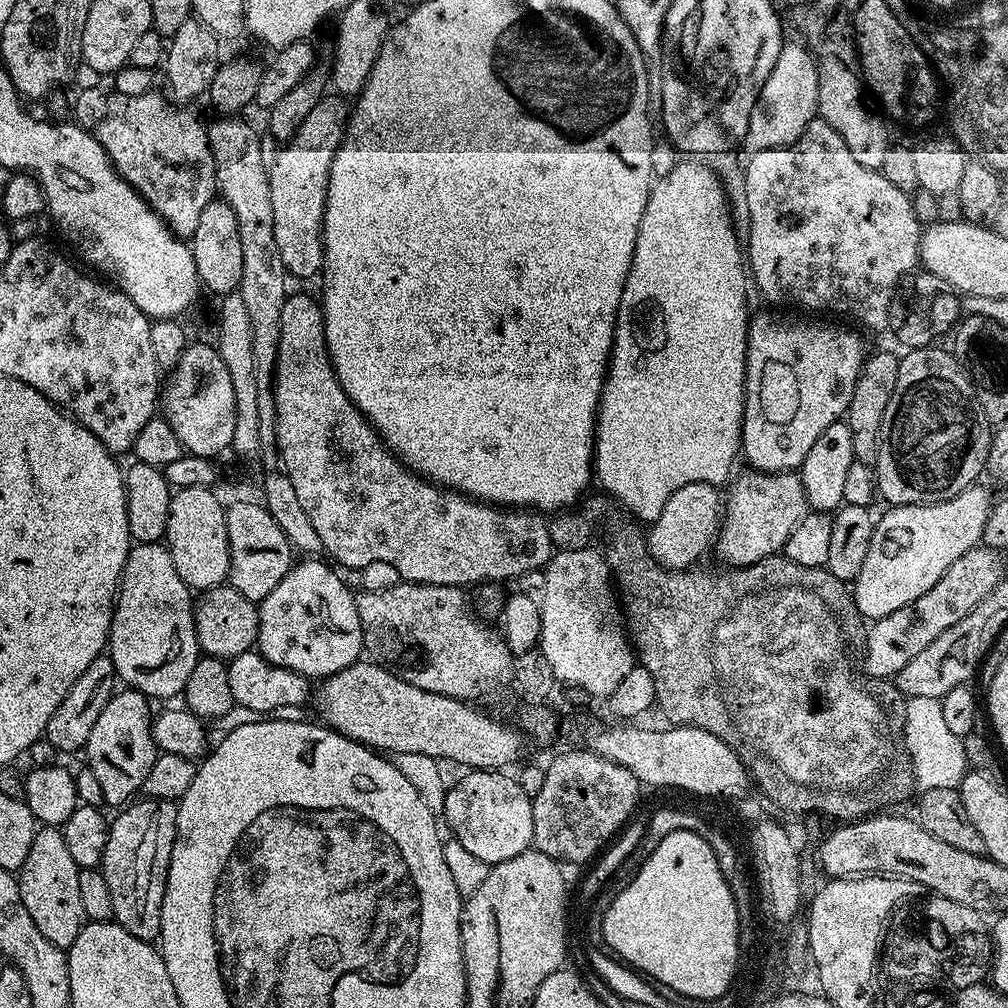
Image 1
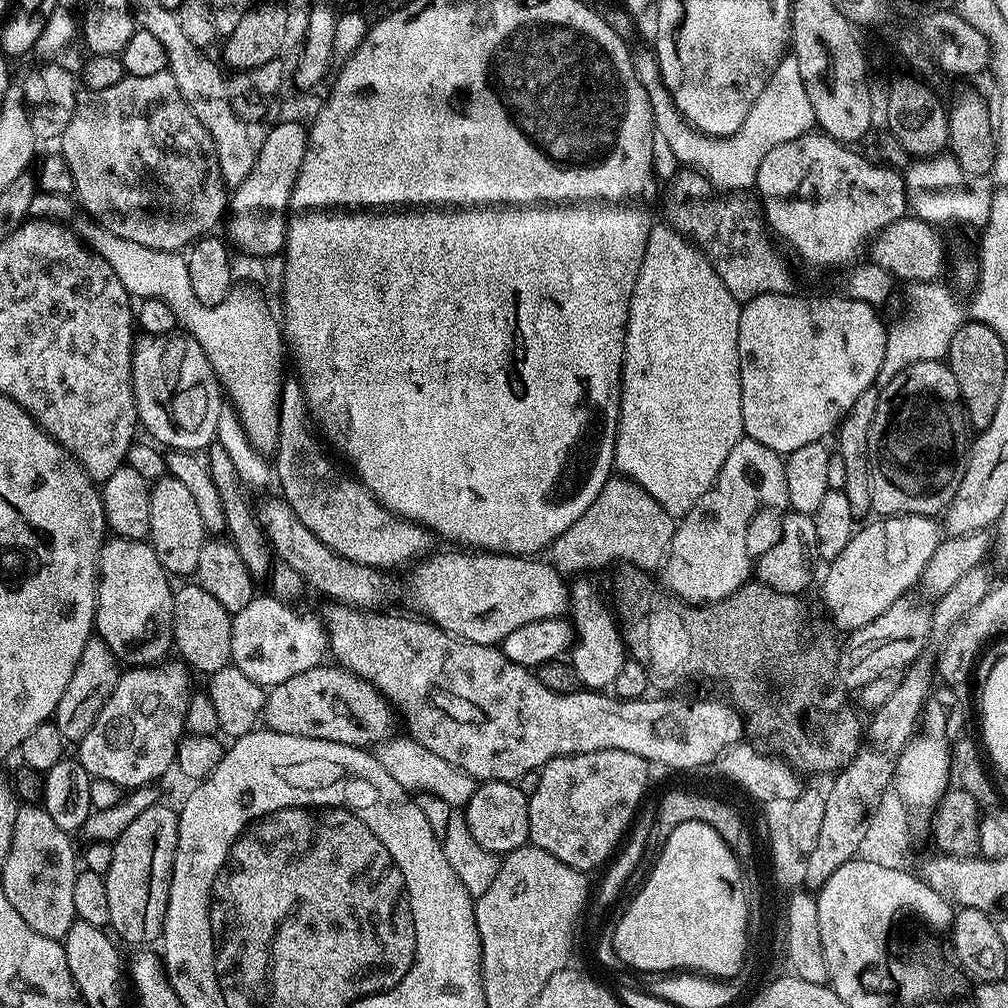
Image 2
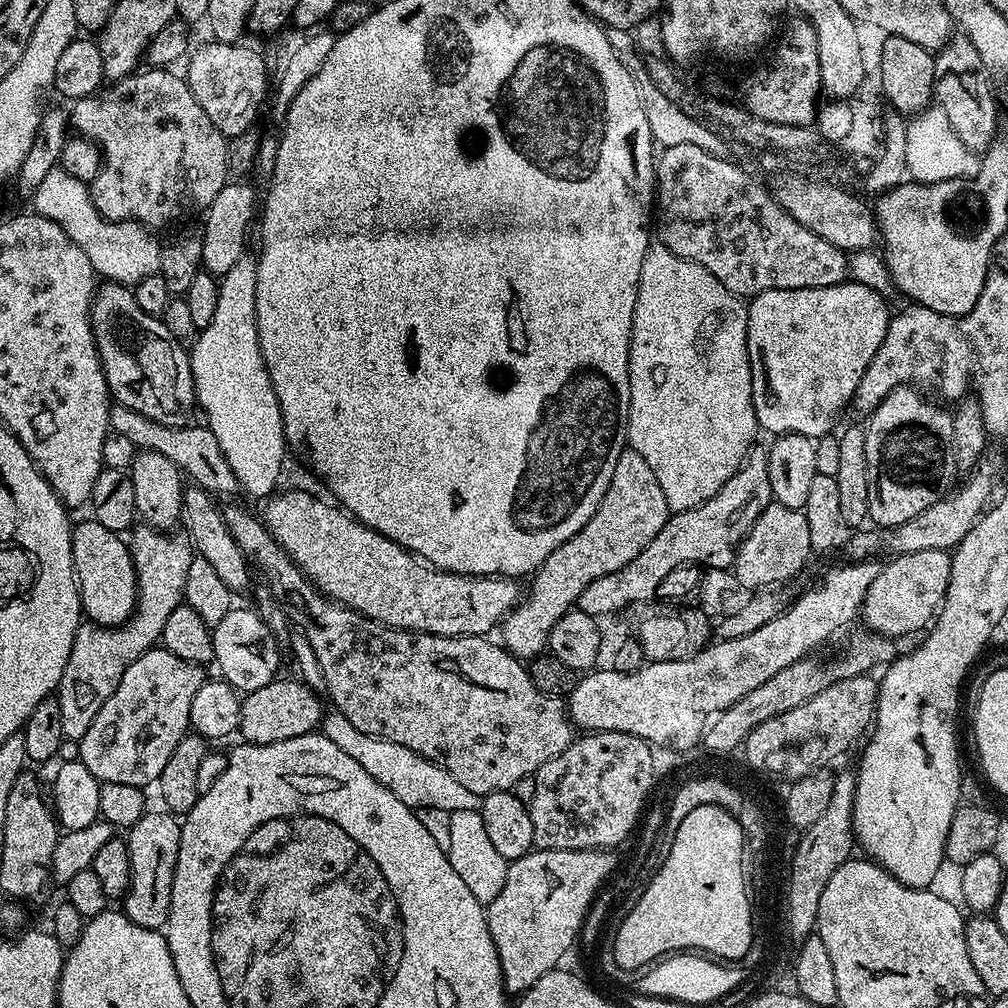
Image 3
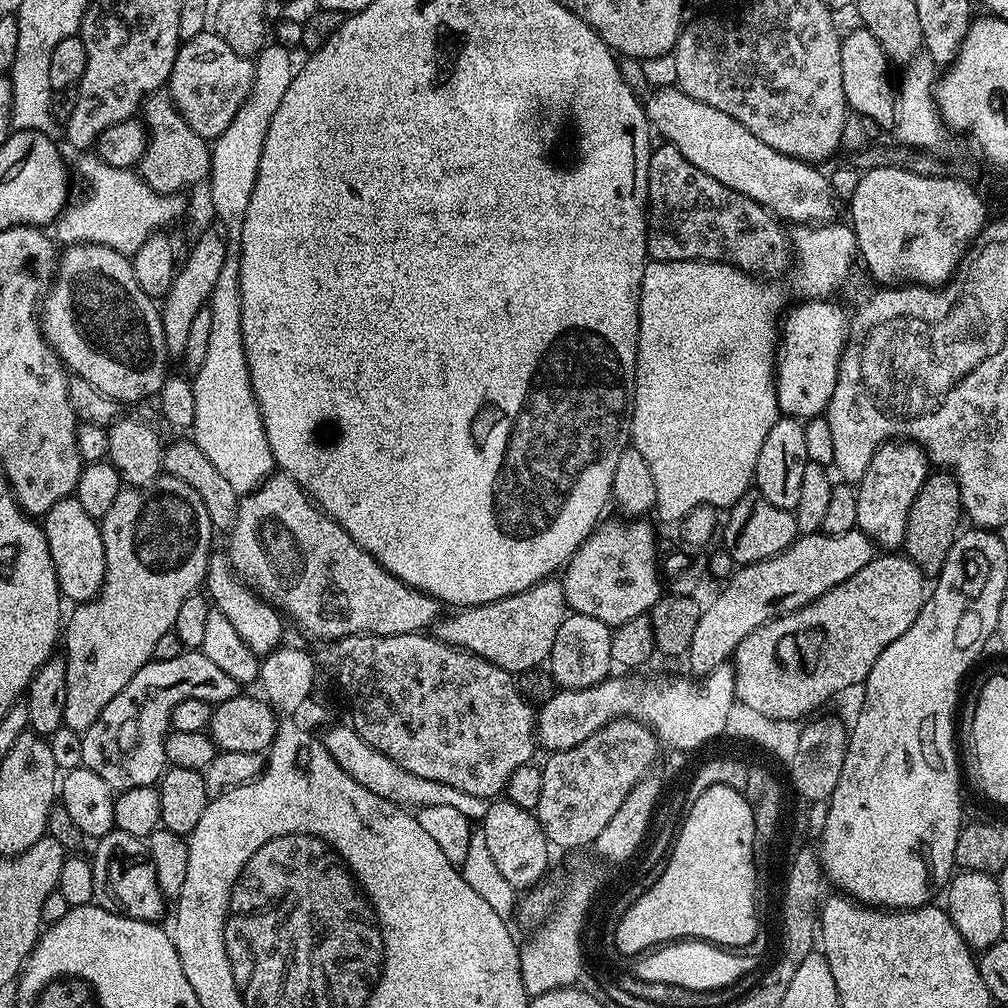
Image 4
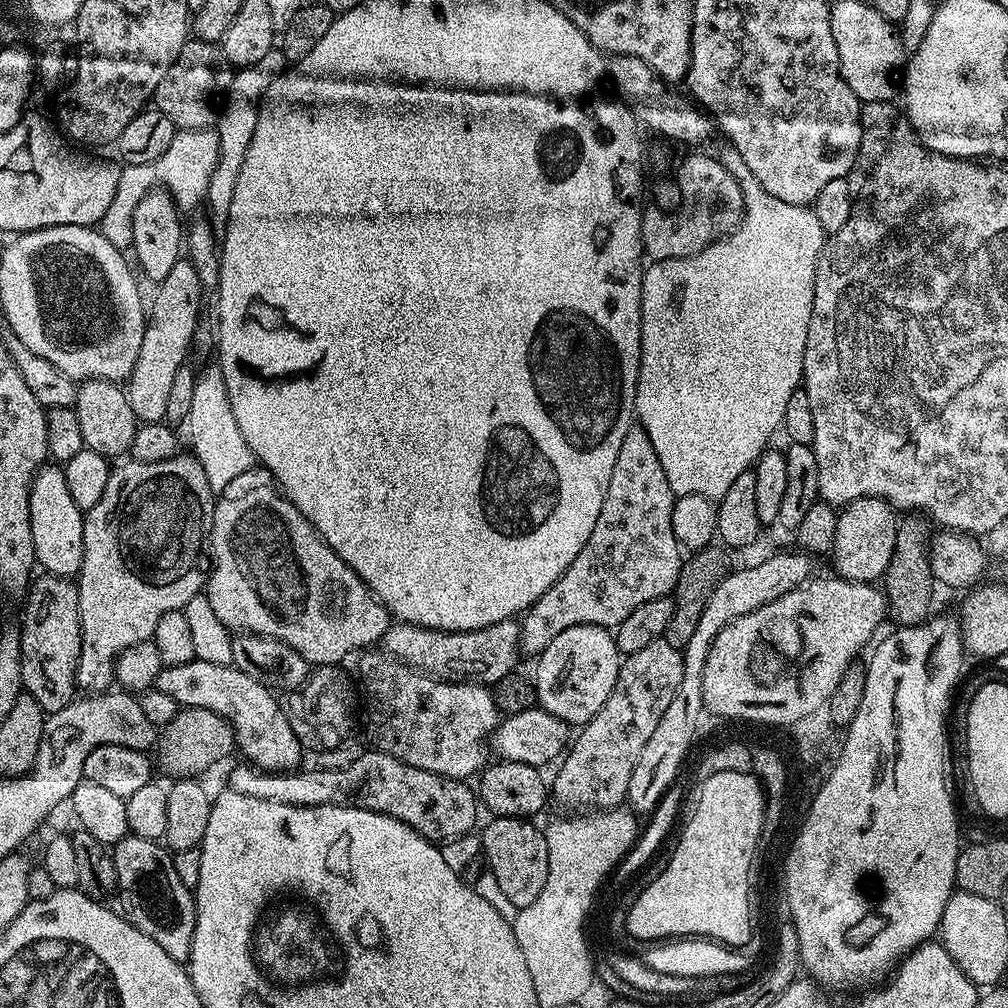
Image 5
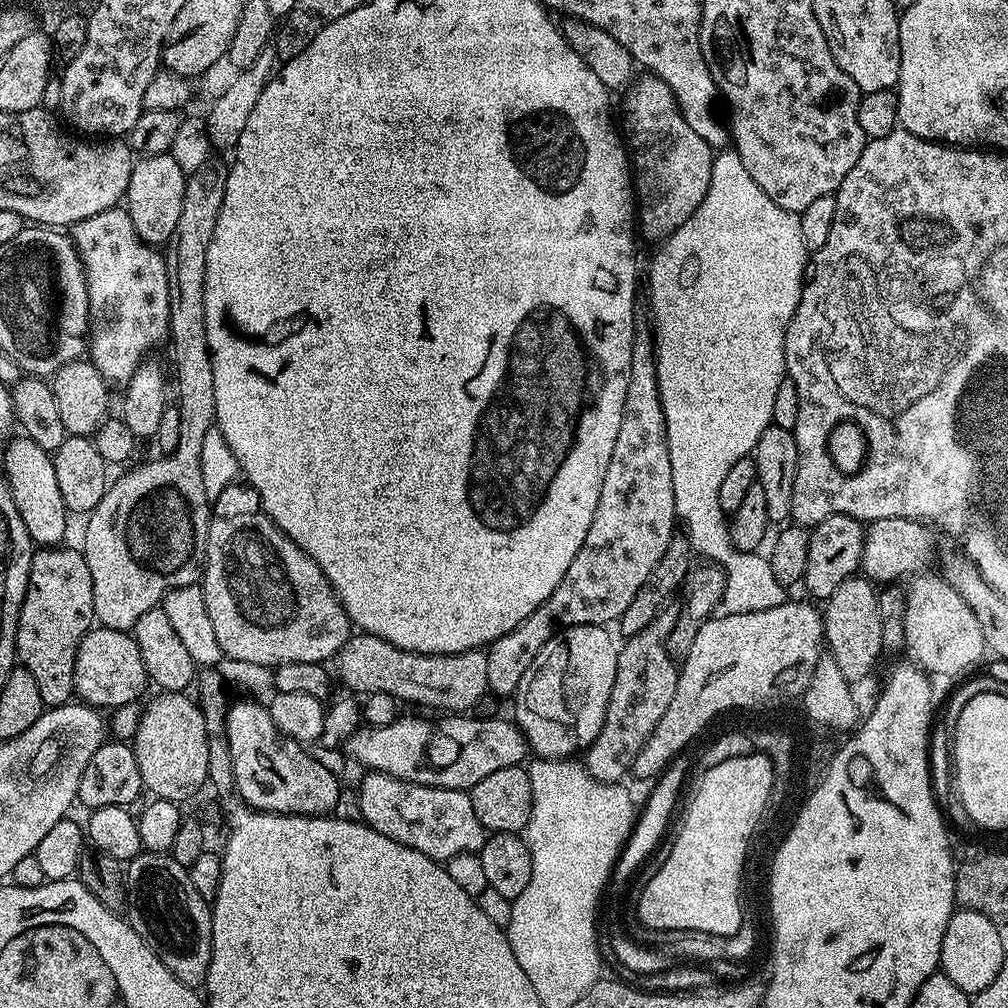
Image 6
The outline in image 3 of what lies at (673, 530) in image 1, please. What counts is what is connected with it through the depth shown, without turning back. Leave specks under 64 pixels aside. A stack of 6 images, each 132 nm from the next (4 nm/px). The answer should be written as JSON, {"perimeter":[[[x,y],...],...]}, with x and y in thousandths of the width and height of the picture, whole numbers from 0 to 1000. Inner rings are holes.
{"perimeter":[[[621,442],[617,450],[613,450],[605,482],[601,482],[601,490],[597,490],[597,498],[593,498],[593,506],[589,506],[585,518],[581,518],[569,534],[558,538],[558,542],[538,558],[526,575],[528,588],[524,592],[521,590],[500,612],[499,642],[513,653],[529,653],[539,648],[554,613],[568,606],[581,581],[633,553],[664,513],[661,490],[657,490],[657,482],[653,482],[649,466],[641,462],[641,454],[637,454],[633,446]]]}

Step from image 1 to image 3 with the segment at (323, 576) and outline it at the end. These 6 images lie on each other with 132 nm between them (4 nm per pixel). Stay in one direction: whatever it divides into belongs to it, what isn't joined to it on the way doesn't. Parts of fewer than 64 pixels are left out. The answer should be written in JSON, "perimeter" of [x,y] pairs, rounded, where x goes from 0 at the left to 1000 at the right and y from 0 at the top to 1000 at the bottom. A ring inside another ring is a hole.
{"perimeter":[[[231,601],[224,613],[220,613],[220,617],[210,623],[210,653],[213,662],[218,662],[217,670],[238,688],[260,685],[260,681],[275,674],[278,643],[272,629],[264,623],[254,606],[246,601]]]}

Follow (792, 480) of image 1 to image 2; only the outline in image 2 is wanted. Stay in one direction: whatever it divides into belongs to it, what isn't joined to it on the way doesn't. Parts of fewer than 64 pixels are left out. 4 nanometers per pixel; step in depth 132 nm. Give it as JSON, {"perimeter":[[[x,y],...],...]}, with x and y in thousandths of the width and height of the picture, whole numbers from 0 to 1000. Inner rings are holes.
{"perimeter":[[[735,434],[704,486],[672,519],[663,555],[657,562],[658,580],[687,599],[722,592],[745,574],[749,558],[772,538],[775,517],[782,507],[777,453],[750,436]]]}

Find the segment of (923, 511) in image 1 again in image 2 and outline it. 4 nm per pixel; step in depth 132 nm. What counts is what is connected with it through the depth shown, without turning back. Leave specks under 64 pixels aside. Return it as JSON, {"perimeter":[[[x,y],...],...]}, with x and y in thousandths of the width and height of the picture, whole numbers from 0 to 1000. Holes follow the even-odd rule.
{"perimeter":[[[878,512],[866,517],[866,520],[861,520],[858,524],[856,521],[846,528],[835,550],[831,550],[831,554],[827,554],[820,561],[821,568],[817,571],[817,597],[836,625],[854,623],[867,617],[867,613],[883,605],[883,601],[887,601],[887,597],[902,586],[900,583],[912,580],[917,563],[935,535],[933,524],[928,520],[930,517],[923,512]]]}

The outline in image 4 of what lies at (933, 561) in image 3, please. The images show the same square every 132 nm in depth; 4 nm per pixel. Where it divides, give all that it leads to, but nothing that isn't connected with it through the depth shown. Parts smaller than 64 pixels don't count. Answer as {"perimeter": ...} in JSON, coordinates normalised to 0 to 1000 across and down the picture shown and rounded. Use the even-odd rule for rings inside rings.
{"perimeter":[[[897,550],[875,551],[877,552],[866,554],[858,563],[851,565],[851,569],[839,573],[839,577],[827,581],[813,594],[787,607],[770,611],[767,615],[761,615],[759,619],[752,621],[752,625],[740,629],[740,633],[732,637],[724,652],[724,662],[730,672],[729,693],[733,697],[752,704],[760,712],[794,716],[813,704],[809,702],[815,701],[824,690],[829,690],[848,679],[849,682],[856,680],[871,649],[875,649],[875,645],[879,645],[879,641],[883,641],[887,633],[903,625],[919,594],[919,575],[909,559]]]}

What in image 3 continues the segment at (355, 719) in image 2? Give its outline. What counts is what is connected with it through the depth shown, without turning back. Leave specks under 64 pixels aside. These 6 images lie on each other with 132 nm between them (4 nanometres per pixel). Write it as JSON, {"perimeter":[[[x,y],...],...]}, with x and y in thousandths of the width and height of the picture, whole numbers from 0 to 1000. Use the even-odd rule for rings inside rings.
{"perimeter":[[[297,673],[270,675],[260,681],[260,685],[252,685],[239,693],[237,733],[248,738],[267,738],[313,726],[319,718],[317,693],[315,688],[310,683],[305,683]]]}

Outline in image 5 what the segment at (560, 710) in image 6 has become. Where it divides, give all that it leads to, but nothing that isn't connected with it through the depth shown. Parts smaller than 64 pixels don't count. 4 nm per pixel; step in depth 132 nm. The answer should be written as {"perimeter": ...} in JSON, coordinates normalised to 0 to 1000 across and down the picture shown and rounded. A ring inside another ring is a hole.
{"perimeter":[[[578,619],[577,621],[565,621],[565,625],[558,625],[546,641],[536,648],[532,659],[532,673],[530,680],[532,685],[532,698],[541,702],[550,712],[558,712],[564,720],[578,720],[601,700],[601,692],[609,685],[609,677],[613,677],[613,665],[615,664],[616,649],[611,643],[611,632],[604,624],[594,623]]]}

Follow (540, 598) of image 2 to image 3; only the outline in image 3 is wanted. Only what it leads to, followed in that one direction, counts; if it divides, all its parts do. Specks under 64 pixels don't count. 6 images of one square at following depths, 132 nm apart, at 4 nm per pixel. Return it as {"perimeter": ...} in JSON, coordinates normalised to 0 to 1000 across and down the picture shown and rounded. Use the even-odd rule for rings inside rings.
{"perimeter":[[[280,488],[271,491],[260,507],[266,529],[316,587],[363,613],[404,627],[480,631],[515,598],[511,574],[440,567],[363,523],[332,499],[324,500],[306,488]]]}

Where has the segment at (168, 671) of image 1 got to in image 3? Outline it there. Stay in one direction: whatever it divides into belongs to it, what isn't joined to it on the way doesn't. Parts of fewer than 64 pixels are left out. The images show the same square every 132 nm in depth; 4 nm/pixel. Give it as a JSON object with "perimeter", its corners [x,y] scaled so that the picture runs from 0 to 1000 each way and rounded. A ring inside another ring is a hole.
{"perimeter":[[[94,514],[76,519],[71,526],[71,553],[79,582],[79,602],[90,618],[103,623],[123,619],[135,604],[135,566],[131,546],[116,529],[105,526]]]}

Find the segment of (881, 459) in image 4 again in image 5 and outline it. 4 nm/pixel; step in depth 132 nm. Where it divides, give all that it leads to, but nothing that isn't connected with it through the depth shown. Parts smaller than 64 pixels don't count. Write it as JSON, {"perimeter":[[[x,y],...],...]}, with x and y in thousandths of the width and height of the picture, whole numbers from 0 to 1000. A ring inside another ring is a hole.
{"perimeter":[[[866,492],[851,494],[836,501],[831,508],[831,526],[827,530],[823,555],[828,570],[835,575],[850,575],[856,579],[869,577],[883,562],[889,541],[890,505]]]}

